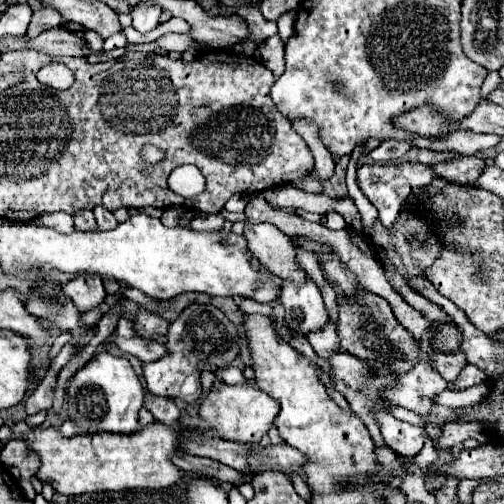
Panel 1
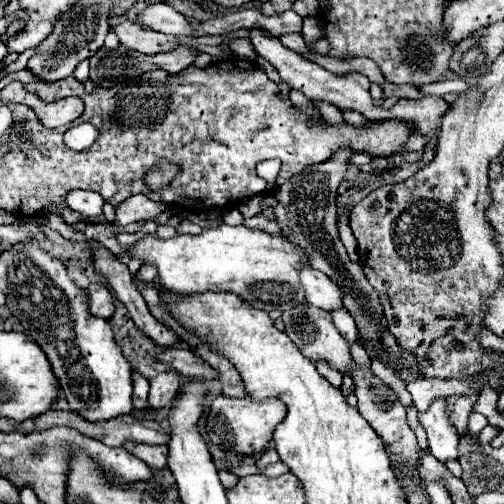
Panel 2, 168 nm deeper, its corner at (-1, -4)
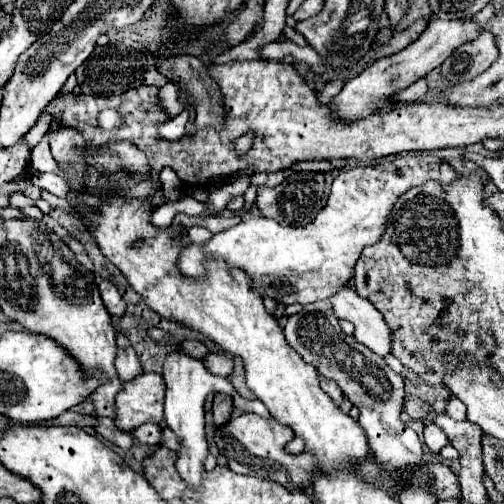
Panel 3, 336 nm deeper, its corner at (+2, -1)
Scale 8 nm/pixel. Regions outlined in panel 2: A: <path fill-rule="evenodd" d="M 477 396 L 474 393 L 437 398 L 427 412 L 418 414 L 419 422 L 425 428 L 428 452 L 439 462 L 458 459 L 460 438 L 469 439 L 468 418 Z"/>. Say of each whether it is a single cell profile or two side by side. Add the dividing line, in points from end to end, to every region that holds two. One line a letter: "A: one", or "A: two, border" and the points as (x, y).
A: two, border (446, 400), (446, 415), (459, 438)

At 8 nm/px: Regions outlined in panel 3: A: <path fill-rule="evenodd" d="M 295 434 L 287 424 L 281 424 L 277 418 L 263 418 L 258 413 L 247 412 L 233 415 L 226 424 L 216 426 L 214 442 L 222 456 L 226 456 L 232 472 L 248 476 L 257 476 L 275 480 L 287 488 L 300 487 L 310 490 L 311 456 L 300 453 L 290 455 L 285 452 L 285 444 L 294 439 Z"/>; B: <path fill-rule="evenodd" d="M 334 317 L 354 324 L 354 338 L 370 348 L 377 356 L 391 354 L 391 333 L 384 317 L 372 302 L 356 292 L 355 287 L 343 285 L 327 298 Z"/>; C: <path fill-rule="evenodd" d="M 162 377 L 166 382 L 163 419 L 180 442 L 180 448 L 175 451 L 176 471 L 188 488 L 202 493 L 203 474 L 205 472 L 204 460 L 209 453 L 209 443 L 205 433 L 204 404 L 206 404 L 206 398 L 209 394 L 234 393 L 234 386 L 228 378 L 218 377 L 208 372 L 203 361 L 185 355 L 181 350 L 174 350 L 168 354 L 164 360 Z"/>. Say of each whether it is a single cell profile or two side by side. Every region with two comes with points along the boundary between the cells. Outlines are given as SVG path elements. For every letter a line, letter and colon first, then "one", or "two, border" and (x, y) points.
A: one
B: one
C: one

